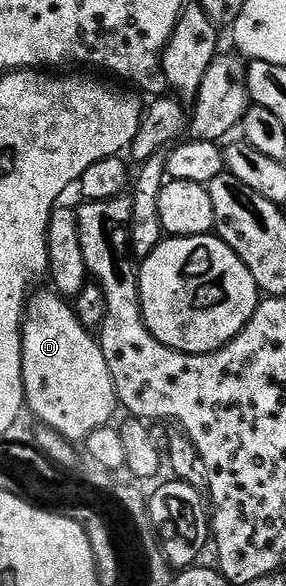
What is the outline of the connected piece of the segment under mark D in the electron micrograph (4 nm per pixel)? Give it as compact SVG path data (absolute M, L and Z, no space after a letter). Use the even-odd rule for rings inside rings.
M47 290L30 295L23 315L25 406L46 429L57 432L67 442L83 444L97 428L112 425L119 397L98 337L82 326L70 301Z

